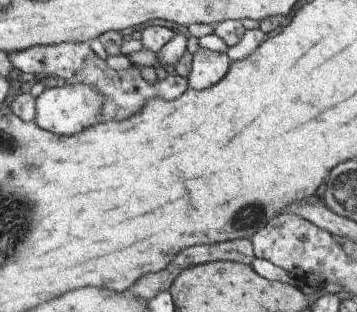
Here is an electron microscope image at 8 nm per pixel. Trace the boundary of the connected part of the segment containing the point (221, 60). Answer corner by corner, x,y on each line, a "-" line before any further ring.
200,47
193,54
192,70
187,76
188,88
205,89
216,84
231,66
226,53
219,53

